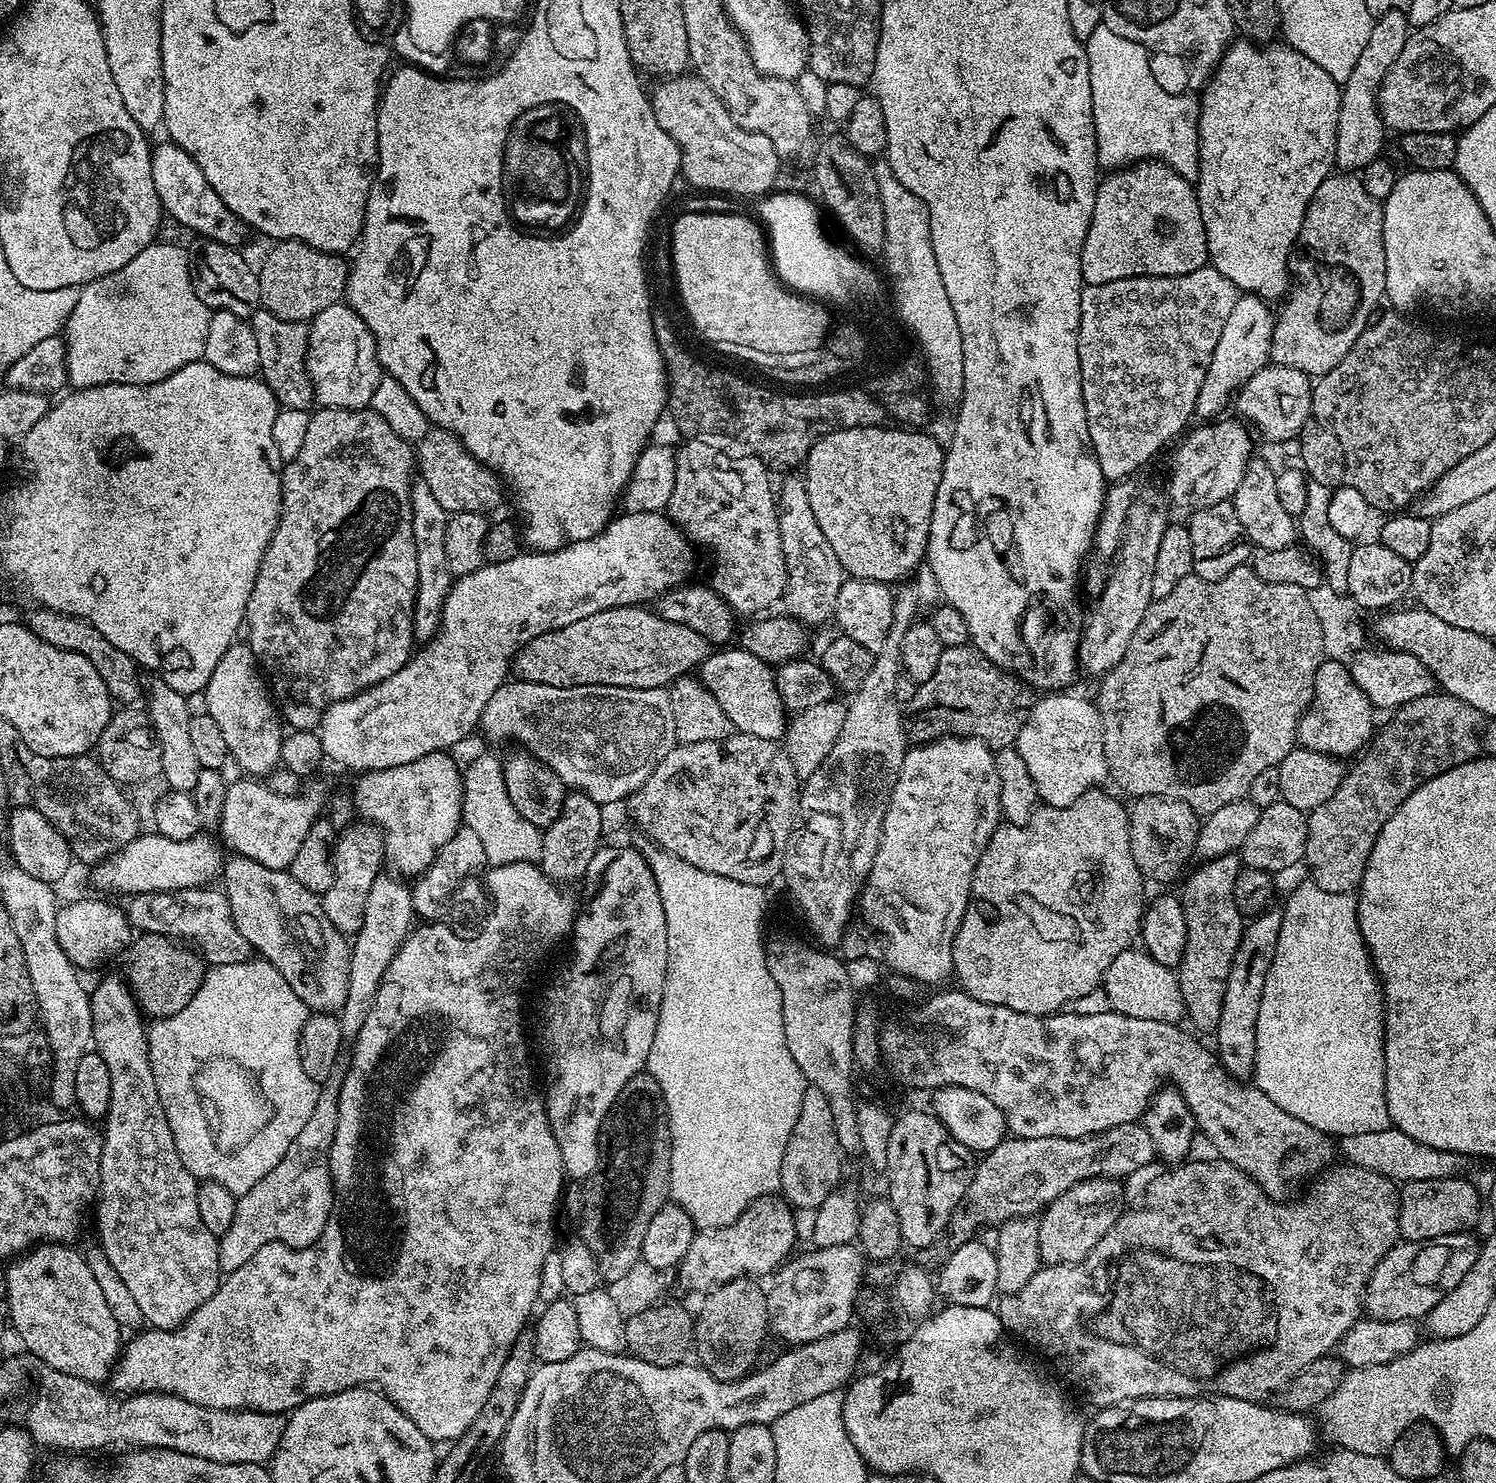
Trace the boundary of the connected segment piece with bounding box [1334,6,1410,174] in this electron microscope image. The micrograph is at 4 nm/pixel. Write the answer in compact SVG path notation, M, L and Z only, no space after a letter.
M1393 6L1386 14L1373 19L1366 50L1362 50L1358 62L1354 62L1354 74L1350 74L1350 78L1342 82L1338 130L1334 146L1337 169L1356 174L1370 162L1381 159L1386 147L1386 139L1384 140L1386 129L1384 120L1380 117L1378 103L1380 87L1386 74L1390 74L1390 66L1398 62L1398 54L1402 54L1409 35L1408 18L1403 7Z

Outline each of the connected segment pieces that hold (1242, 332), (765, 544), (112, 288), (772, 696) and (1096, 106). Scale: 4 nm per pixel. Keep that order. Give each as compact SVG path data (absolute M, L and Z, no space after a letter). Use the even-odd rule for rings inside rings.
M1251 294L1237 295L1234 310L1226 318L1226 327L1214 346L1214 358L1210 358L1210 370L1202 378L1202 390L1198 390L1195 415L1204 422L1212 422L1221 415L1224 407L1233 403L1240 387L1258 370L1268 367L1272 354L1272 335L1276 325L1273 305L1262 296ZM1220 412L1220 413L1219 413Z
M684 440L681 445L676 448L674 494L670 494L670 502L666 509L667 515L674 523L680 526L681 532L688 537L689 541L695 542L697 545L700 543L702 547L709 548L712 551L712 580L710 579L710 587L732 607L733 612L739 614L741 617L748 616L746 618L767 613L769 611L767 608L772 608L775 604L779 605L783 601L784 591L788 589L788 567L786 566L786 558L782 554L782 538L780 537L778 522L776 521L778 500L774 495L774 480L772 484L771 478L768 477L770 475L768 465L763 464L757 456L729 456L728 453L718 450L714 446L706 446L706 442Z
M154 242L146 246L122 270L83 285L62 335L68 348L68 384L73 389L99 384L153 384L196 360L204 360L206 330L212 312L194 292L189 249Z
M724 646L713 650L704 659L698 676L712 691L714 698L718 698L718 706L726 710L726 718L730 718L735 731L767 740L779 741L783 737L786 731L786 709L778 694L776 673L771 663L759 660L739 646Z
M1102 22L1090 34L1084 44L1090 66L1090 94L1092 95L1092 117L1094 118L1094 134L1098 138L1098 162L1101 169L1115 170L1127 168L1142 160L1163 160L1182 178L1195 181L1200 174L1200 102L1195 95L1179 96L1176 92L1167 92L1156 81L1152 73L1152 60L1147 48L1138 42L1130 42L1130 38L1122 38L1122 34L1114 34Z

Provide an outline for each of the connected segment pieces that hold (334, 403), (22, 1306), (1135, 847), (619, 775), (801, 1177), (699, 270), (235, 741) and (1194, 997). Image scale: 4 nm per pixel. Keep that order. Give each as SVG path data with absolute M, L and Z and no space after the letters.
M346 302L327 306L308 324L308 353L306 366L310 382L314 386L315 403L322 408L366 408L369 407L374 390L382 377L380 359L376 353L376 339L370 334L370 326Z
M37 1244L35 1248L15 1257L5 1269L7 1274L7 1294L4 1297L5 1303L8 1303L8 1312L10 1314L10 1324L14 1332L20 1336L24 1346L23 1349L34 1356L37 1356L46 1366L54 1366L54 1370L62 1370L62 1374L74 1374L74 1378L89 1380L91 1384L100 1384L111 1377L122 1351L122 1329L118 1322L114 1322L114 1314L110 1314L110 1306L106 1306L106 1297L102 1295L102 1289L98 1287L98 1281L94 1278L94 1273L90 1266L85 1262L83 1255L79 1251L75 1252L75 1247L66 1244Z
M1137 796L1131 801L1128 808L1130 850L1145 881L1168 884L1171 880L1181 879L1182 873L1189 867L1188 859L1193 859L1201 823L1201 817L1186 806L1186 802L1169 796Z
M519 678L505 682L490 698L480 716L479 731L488 740L504 744L513 740L533 758L540 760L558 776L568 790L584 792L601 806L627 801L654 774L658 762L670 754L678 741L674 710L662 688L623 688L622 686L574 686L559 688L535 684Z
M805 1087L798 1122L794 1122L794 1130L782 1158L780 1192L783 1199L796 1210L815 1209L841 1183L844 1160L845 1153L840 1151L840 1143L834 1134L834 1114L830 1114L830 1103L821 1090Z
M688 212L673 222L670 228L673 270L675 272L675 291L688 311L688 320L708 340L713 340L716 346L721 344L737 344L750 346L751 349L766 350L767 353L797 353L798 350L814 350L829 339L830 323L828 324L829 309L823 303L817 302L806 295L785 287L773 271L773 264L769 255L769 242L766 233L755 219L748 216L735 216L732 212Z
M246 642L232 643L226 654L218 658L218 666L214 666L214 674L210 674L210 682L203 691L206 694L207 716L218 722L222 735L226 737L228 755L237 760L242 772L249 777L268 778L264 776L270 775L280 764L286 732L252 647Z
M1239 855L1219 856L1197 863L1183 881L1180 904L1186 914L1186 950L1178 969L1187 1019L1198 1028L1215 1029L1224 997L1224 983L1234 962L1234 950L1244 933L1245 917L1234 902L1234 882L1242 871Z

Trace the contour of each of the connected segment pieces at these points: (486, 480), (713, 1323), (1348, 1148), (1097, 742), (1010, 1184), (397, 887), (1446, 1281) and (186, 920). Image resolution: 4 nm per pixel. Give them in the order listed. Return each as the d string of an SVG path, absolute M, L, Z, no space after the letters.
M432 426L426 436L414 444L414 464L418 469L419 479L424 480L426 485L430 486L435 500L449 514L453 512L491 513L491 508L498 507L500 499L503 498L504 492L506 493L501 477L485 464L479 464L470 454L470 450L466 450L460 438L445 428Z
M739 1276L703 1297L700 1316L698 1312L694 1320L694 1356L700 1367L714 1374L714 1378L741 1380L757 1367L756 1359L764 1348L764 1339L770 1336L768 1298L765 1285L760 1284L763 1283L759 1279Z
M1389 1126L1384 1130L1371 1128L1370 1134L1350 1134L1339 1137L1338 1152L1347 1163L1362 1166L1366 1170L1374 1170L1374 1174L1382 1174L1386 1178L1400 1184L1410 1182L1426 1182L1434 1178L1463 1177L1470 1164L1469 1157L1450 1150L1434 1150L1434 1146L1426 1146L1418 1142L1418 1138L1410 1138L1410 1134L1402 1134L1402 1130Z
M1068 694L1041 695L1027 709L1014 745L1034 778L1037 797L1049 808L1070 806L1109 779L1100 709L1089 697L1064 695Z
M1140 1122L1123 1123L1122 1126L1112 1127L1098 1135L1084 1136L1082 1139L1007 1137L994 1150L985 1153L985 1156L977 1163L975 1176L971 1180L964 1199L966 1213L962 1212L961 1216L955 1219L948 1236L953 1239L952 1242L955 1245L964 1244L973 1237L972 1227L978 1224L979 1226L998 1226L1014 1217L1037 1215L1060 1194L1064 1194L1066 1190L1080 1181L1096 1176L1108 1176L1120 1180L1126 1178L1134 1170L1153 1163L1155 1158L1153 1140L1149 1132L1145 1130L1143 1123Z
M381 874L374 878L374 886L370 886L370 894L366 898L366 914L362 914L362 926L356 931L350 944L349 990L346 1002L338 1013L344 1042L355 1042L358 1038L366 1018L370 1018L374 998L384 982L384 975L392 965L392 959L414 928L412 889L399 875L391 875Z
M1460 1232L1456 1236L1443 1236L1433 1240L1397 1242L1385 1254L1382 1262L1378 1262L1378 1266L1374 1266L1374 1270L1370 1274L1368 1285L1364 1291L1363 1311L1373 1320L1416 1322L1419 1321L1419 1316L1420 1319L1427 1317L1428 1312L1434 1310L1434 1306L1438 1306L1438 1302L1442 1302L1442 1298L1446 1298L1446 1294L1450 1294L1450 1290L1454 1290L1454 1286L1458 1286L1458 1282L1462 1282L1462 1278L1466 1278L1466 1274L1470 1274L1470 1266L1474 1266L1480 1253L1480 1244L1474 1237L1475 1235Z
M216 886L202 888L183 888L177 892L137 892L127 897L128 906L126 913L128 921L137 933L158 934L170 936L177 942L190 942L209 965L218 964L242 964L253 955L253 948L246 938L238 932L234 918L231 916L231 908L225 893Z

